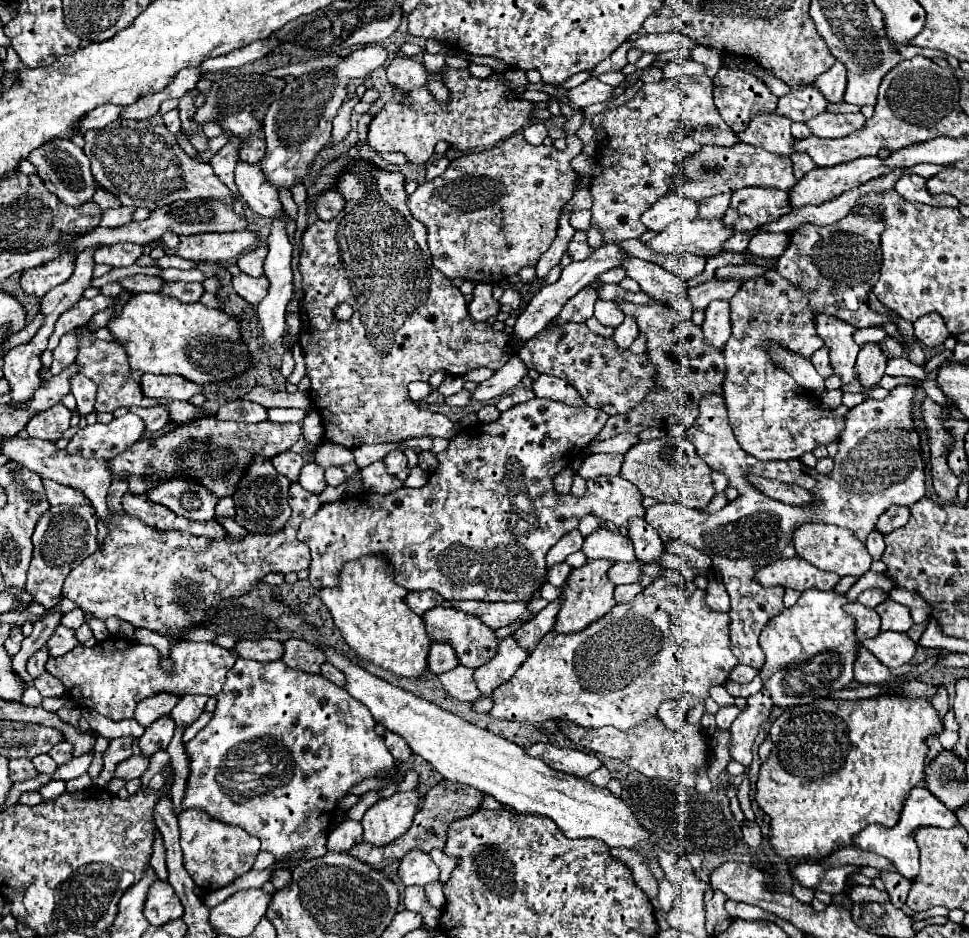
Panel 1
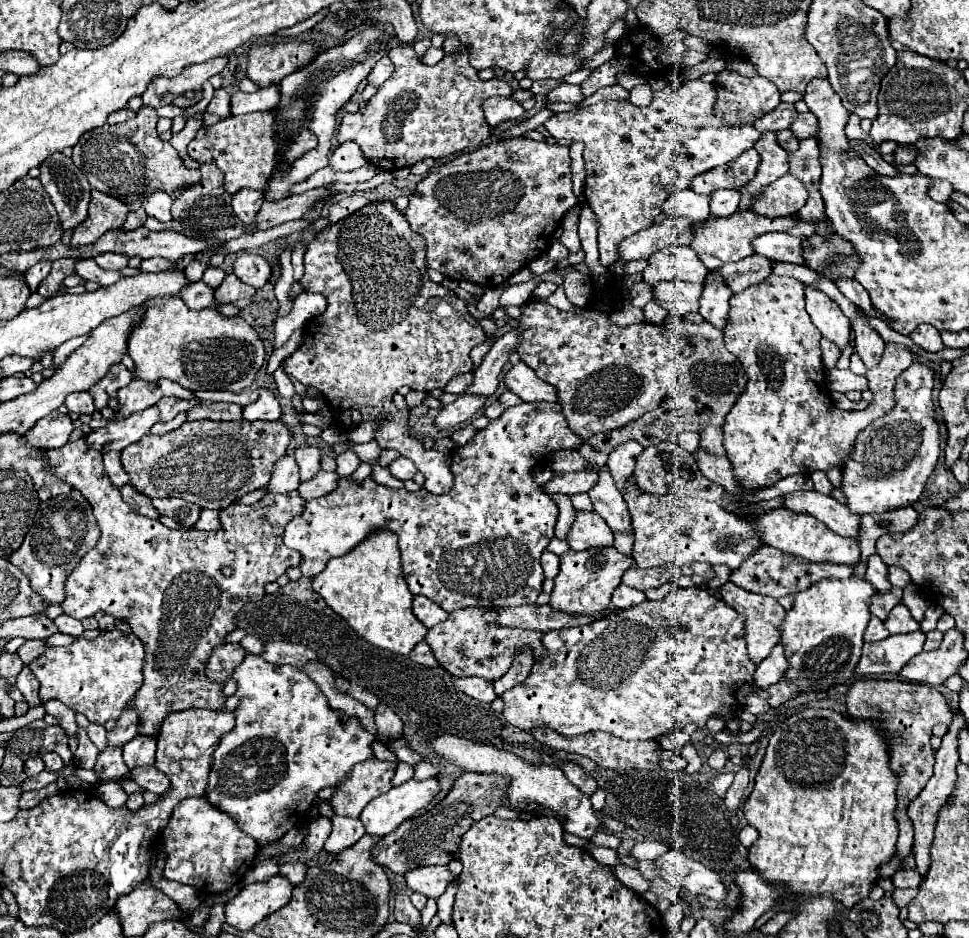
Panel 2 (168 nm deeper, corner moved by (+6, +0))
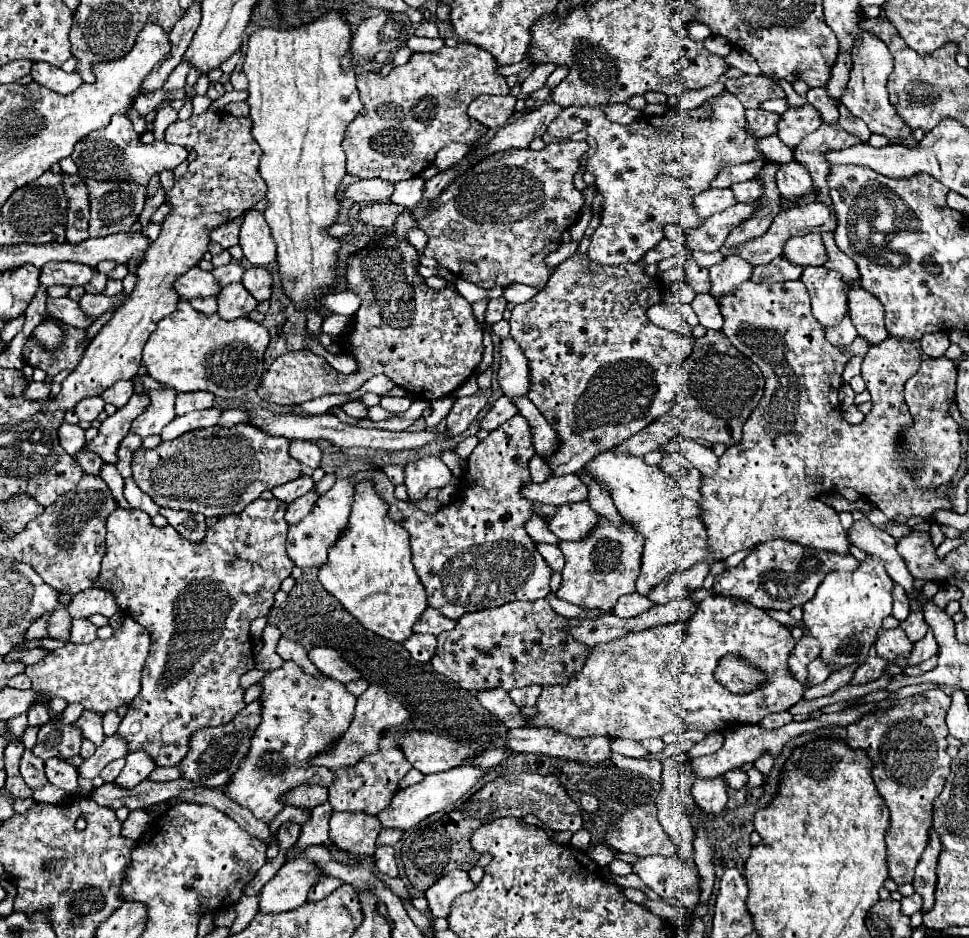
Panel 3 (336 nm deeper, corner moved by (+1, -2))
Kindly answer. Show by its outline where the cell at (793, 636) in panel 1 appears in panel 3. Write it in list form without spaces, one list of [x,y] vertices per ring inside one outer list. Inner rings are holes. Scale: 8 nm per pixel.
[[[867,556],[851,574],[833,572],[825,576],[817,594],[803,606],[803,626],[809,636],[819,640],[819,658],[829,668],[837,672],[865,662],[877,632],[881,630],[883,618],[891,614],[891,588],[893,580],[887,576],[883,562],[877,556]]]

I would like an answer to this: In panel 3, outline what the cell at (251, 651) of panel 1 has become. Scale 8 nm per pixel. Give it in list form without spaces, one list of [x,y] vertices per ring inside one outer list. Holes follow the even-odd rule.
[[[311,648],[309,650],[309,660],[329,678],[335,678],[339,682],[351,682],[361,678],[361,674],[351,668],[333,648]]]

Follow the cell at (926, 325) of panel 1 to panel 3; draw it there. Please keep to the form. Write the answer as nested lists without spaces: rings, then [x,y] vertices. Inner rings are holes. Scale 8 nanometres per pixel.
[[[933,332],[933,334],[925,334],[921,338],[921,348],[931,358],[941,358],[945,354],[945,350],[949,348],[949,344],[951,342],[945,332]]]

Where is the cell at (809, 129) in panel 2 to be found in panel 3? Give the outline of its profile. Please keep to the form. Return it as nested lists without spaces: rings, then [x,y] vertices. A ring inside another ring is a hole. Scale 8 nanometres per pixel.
[[[805,104],[801,108],[789,108],[781,120],[779,120],[779,132],[777,136],[791,148],[795,148],[807,134],[815,132],[821,126],[821,116],[819,112],[811,106]]]

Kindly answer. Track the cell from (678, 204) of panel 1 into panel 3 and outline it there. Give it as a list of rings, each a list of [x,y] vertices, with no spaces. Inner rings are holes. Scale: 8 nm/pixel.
[[[709,188],[693,198],[693,210],[697,210],[697,214],[701,214],[701,218],[709,218],[711,214],[717,214],[733,204],[735,204],[735,198],[729,188],[727,190]]]

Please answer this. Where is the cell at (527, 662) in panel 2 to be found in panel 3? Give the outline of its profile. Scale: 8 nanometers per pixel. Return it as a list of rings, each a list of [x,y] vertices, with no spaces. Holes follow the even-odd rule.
[[[525,686],[525,688],[517,688],[517,690],[509,690],[509,696],[513,698],[513,702],[519,708],[535,706],[539,694],[541,694],[541,686]]]

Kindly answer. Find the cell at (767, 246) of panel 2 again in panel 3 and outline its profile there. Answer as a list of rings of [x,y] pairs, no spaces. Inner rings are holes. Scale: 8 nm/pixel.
[[[807,234],[799,238],[789,238],[785,242],[783,256],[797,266],[821,266],[825,262],[825,246],[819,234]]]

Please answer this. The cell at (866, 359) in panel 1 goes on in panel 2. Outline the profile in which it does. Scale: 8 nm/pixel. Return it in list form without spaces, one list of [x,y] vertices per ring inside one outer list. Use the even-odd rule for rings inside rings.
[[[860,314],[852,322],[852,330],[856,334],[856,352],[866,366],[876,366],[884,352],[884,340],[880,334],[868,324],[868,316]]]

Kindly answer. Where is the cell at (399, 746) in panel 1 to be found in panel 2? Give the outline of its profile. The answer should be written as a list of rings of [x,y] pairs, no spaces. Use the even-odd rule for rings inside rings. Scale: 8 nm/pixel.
[[[378,702],[374,714],[382,740],[396,740],[402,736],[402,720],[384,702]]]

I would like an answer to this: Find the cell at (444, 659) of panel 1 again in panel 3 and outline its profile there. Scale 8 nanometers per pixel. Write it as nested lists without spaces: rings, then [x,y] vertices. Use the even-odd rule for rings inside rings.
[[[413,634],[413,638],[405,640],[403,646],[409,650],[409,654],[419,662],[429,662],[435,654],[437,638],[431,634]]]

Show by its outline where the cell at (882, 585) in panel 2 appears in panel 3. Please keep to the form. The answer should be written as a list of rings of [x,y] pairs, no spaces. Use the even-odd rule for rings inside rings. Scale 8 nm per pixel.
[[[893,586],[893,616],[897,620],[905,620],[909,614],[909,598],[901,586]]]

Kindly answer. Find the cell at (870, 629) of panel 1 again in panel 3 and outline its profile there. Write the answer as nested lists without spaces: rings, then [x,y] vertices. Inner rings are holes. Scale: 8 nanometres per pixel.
[[[893,628],[893,630],[881,630],[875,642],[875,650],[879,656],[893,660],[895,656],[903,654],[907,656],[911,650],[911,640],[905,636],[905,632],[901,628]]]

